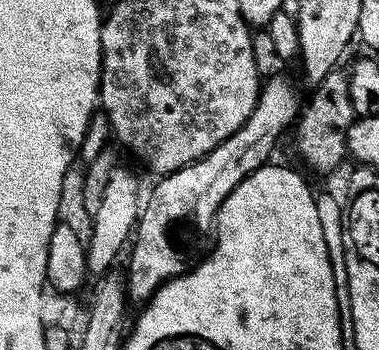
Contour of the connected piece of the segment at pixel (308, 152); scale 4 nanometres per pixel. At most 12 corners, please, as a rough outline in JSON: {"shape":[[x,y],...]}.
{"shape":[[347,71],[317,83],[296,122],[298,154],[330,174],[356,120]]}

